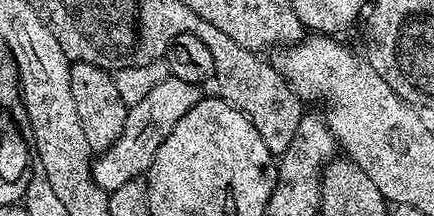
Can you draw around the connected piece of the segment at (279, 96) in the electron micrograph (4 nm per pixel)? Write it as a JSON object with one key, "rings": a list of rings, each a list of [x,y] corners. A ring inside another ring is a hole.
{"rings":[[[199,22],[196,34],[208,49],[212,49],[212,61],[214,62],[213,82],[222,86],[220,97],[225,103],[231,103],[252,125],[256,125],[256,133],[268,145],[270,152],[275,157],[284,153],[292,142],[292,137],[300,129],[300,121],[304,114],[304,104],[296,97],[296,93],[286,84],[269,58],[263,57],[259,52],[244,49],[244,45],[236,45],[232,37],[220,33],[216,25]]]}

